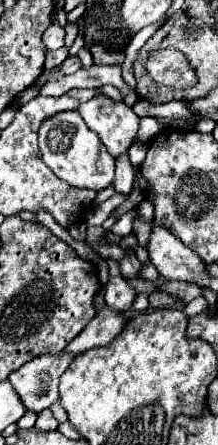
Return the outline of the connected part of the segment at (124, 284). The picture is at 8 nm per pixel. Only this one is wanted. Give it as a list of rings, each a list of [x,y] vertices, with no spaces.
[[[106,259],[108,261],[108,283],[104,287],[104,299],[106,305],[110,305],[116,311],[128,311],[132,309],[132,303],[136,299],[136,291],[128,285],[128,281],[122,277],[118,269],[118,261]]]

